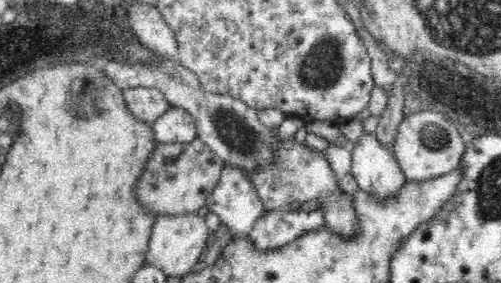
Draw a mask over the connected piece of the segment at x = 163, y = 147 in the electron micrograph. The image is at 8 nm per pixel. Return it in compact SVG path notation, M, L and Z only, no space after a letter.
M200 138L190 143L158 142L152 150L152 157L136 183L136 198L144 211L161 215L186 215L197 213L206 206L207 200L219 183L225 160L214 152Z

